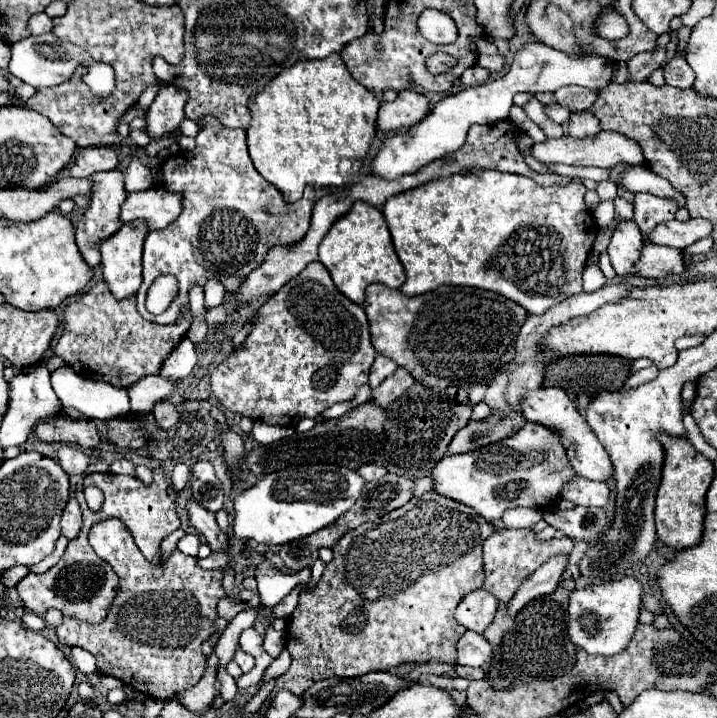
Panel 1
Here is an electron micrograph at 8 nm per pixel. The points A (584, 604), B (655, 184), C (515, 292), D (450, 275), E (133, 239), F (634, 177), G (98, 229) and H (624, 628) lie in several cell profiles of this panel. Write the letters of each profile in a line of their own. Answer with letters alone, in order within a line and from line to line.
A H
B F
C D
E
G

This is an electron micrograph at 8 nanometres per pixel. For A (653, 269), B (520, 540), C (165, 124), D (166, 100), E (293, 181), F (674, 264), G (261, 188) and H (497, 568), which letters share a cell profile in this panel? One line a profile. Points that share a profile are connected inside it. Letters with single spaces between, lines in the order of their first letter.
A F
B H
C D
E
G

